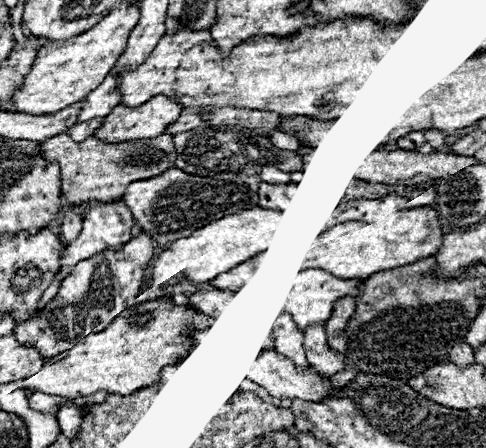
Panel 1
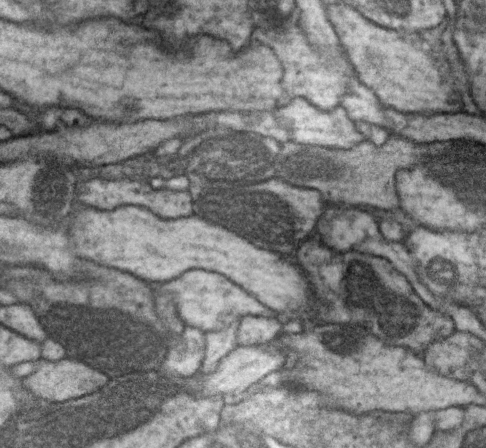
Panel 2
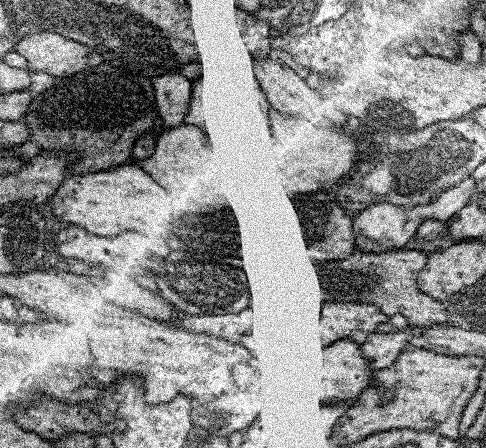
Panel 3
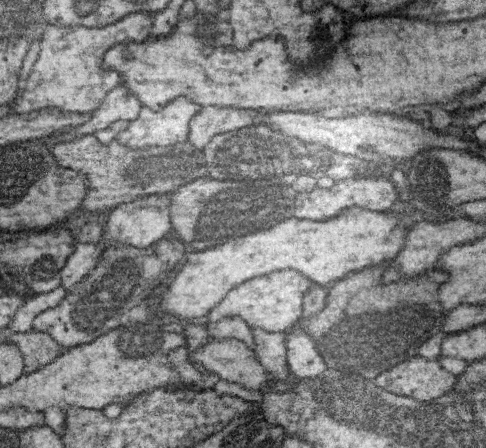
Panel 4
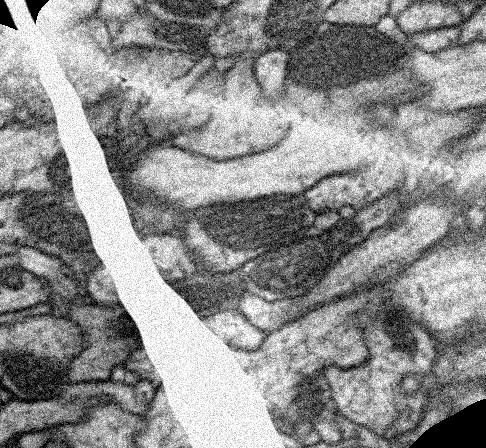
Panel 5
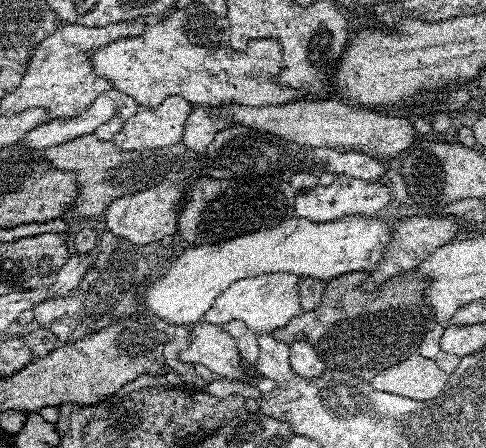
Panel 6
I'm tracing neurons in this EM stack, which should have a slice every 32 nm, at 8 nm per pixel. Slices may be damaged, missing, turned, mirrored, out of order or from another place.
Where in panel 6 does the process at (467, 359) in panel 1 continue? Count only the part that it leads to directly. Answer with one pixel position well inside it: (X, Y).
(430, 348)

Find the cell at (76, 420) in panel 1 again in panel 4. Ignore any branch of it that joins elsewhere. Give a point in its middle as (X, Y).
(55, 418)

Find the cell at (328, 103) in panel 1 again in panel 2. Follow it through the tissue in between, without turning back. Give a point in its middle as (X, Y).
(119, 72)

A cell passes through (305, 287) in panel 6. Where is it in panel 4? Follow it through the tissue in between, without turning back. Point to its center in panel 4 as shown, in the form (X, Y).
(315, 300)

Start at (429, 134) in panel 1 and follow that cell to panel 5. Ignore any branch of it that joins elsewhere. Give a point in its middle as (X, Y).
(476, 217)

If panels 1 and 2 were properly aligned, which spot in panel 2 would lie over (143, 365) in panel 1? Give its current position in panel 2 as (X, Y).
(335, 388)

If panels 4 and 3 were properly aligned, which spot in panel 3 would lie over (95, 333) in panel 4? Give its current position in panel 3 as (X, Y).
(441, 129)

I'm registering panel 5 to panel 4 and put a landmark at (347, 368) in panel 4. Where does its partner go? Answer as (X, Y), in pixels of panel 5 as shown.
(307, 42)

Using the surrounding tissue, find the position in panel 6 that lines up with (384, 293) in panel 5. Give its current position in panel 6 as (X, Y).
(324, 91)

